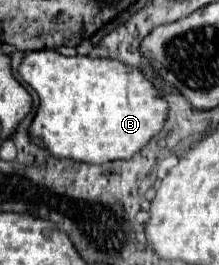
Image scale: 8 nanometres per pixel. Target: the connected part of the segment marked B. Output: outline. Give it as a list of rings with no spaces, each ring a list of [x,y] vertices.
[[[39,50],[29,52],[23,58],[19,76],[39,96],[39,108],[29,126],[29,136],[35,138],[55,158],[69,158],[87,164],[129,160],[163,128],[163,122],[167,118],[167,102],[161,100],[155,86],[137,68],[115,62],[111,58],[67,58],[55,50]]]

